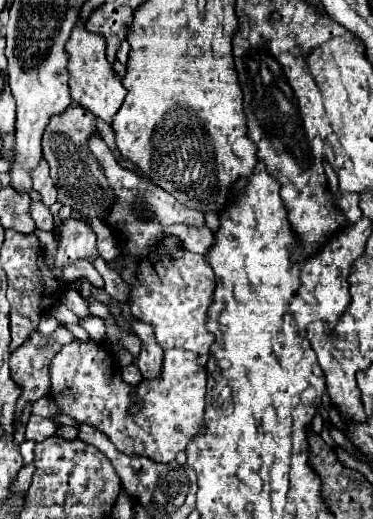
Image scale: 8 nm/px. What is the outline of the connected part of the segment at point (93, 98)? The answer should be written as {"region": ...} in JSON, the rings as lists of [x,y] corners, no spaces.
{"region":[[[78,21],[76,29],[72,31],[72,35],[66,43],[66,53],[70,55],[68,73],[70,73],[70,95],[72,95],[74,103],[92,111],[96,117],[112,123],[112,117],[124,103],[126,89],[120,83],[120,77],[116,75],[116,71],[112,69],[112,63],[108,63],[108,59],[106,59],[104,35],[92,35],[92,31],[86,29],[86,23]]]}

